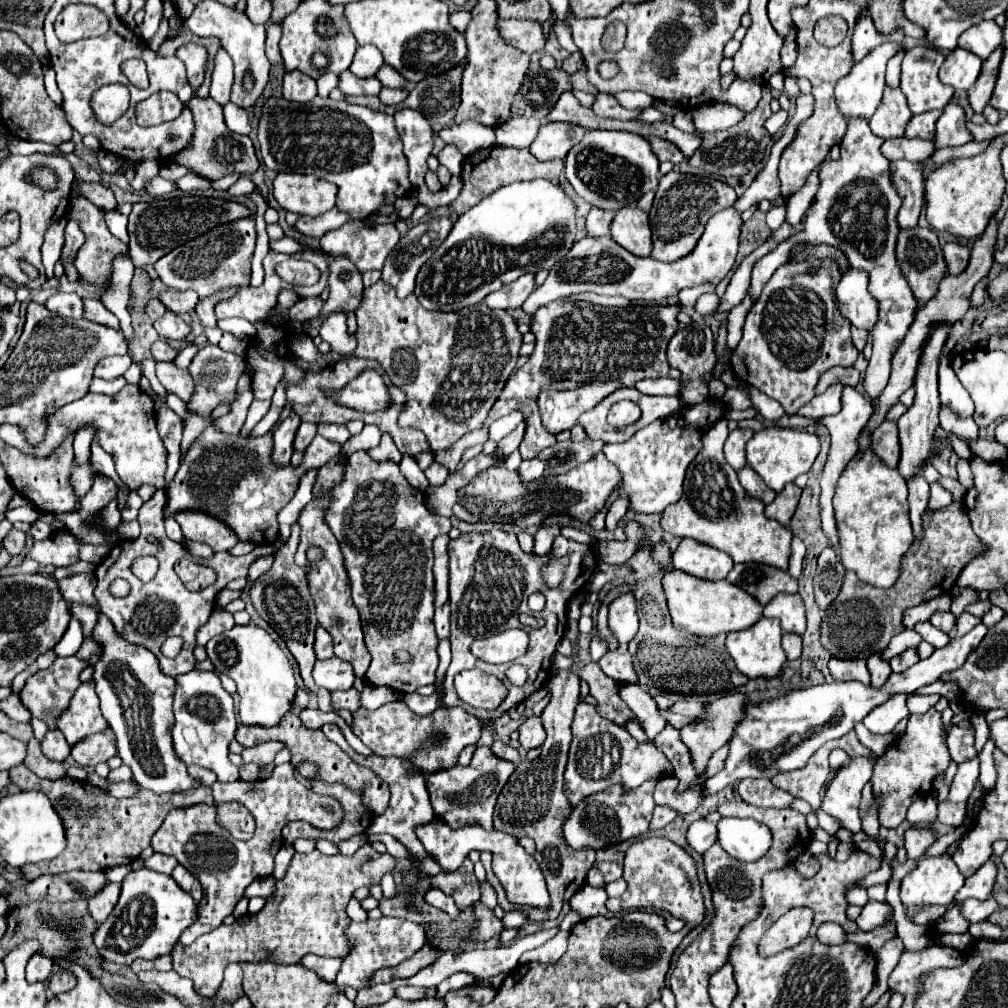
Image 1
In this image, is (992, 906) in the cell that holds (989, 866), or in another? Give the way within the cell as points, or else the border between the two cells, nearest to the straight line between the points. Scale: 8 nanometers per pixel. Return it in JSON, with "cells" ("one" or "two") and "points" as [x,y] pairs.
{"cells":"two","points":[[959,905],[960,902],[967,900],[969,898],[974,898],[977,900],[986,900],[990,895],[992,895]]}

